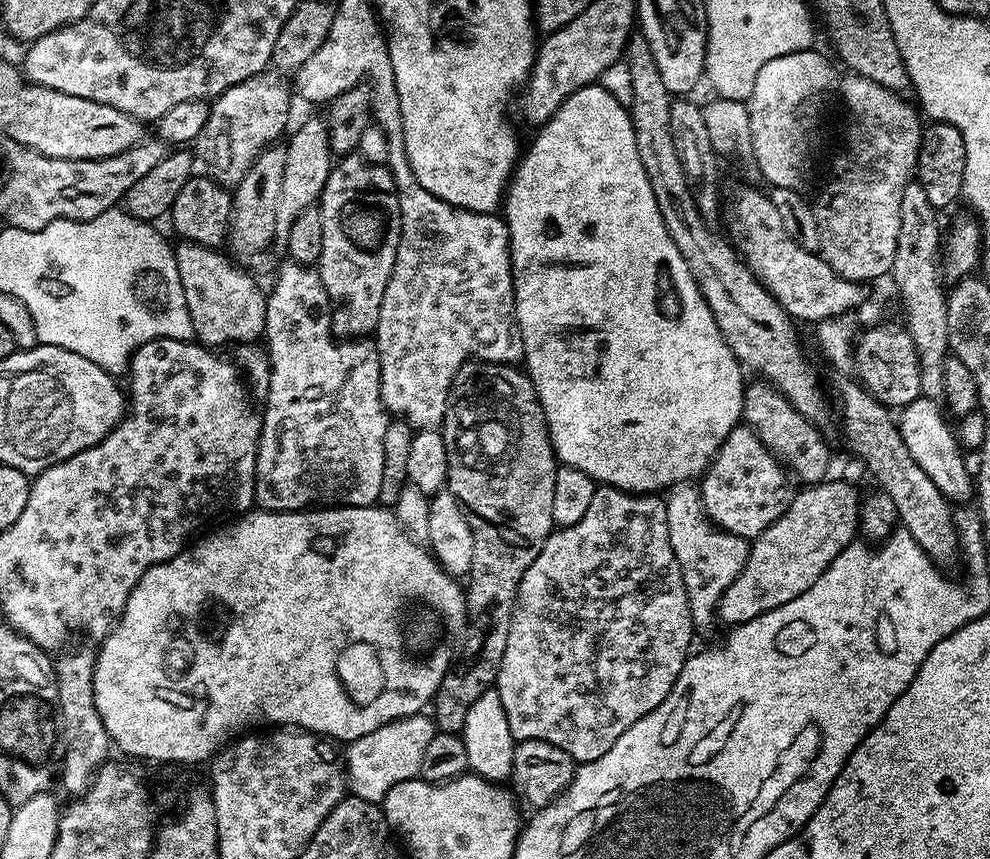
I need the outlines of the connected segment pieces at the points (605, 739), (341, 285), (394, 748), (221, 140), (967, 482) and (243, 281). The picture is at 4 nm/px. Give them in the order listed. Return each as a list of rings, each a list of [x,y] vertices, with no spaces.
[[[597,487],[594,498],[590,498],[590,507],[586,514],[578,518],[573,528],[557,527],[546,538],[538,558],[530,562],[530,570],[522,578],[516,590],[516,608],[512,611],[510,638],[506,638],[506,650],[502,654],[502,666],[498,670],[495,690],[502,698],[502,707],[510,724],[510,734],[516,742],[521,740],[545,740],[570,754],[580,764],[602,758],[634,722],[654,711],[670,694],[676,685],[678,674],[690,655],[688,647],[692,644],[694,629],[692,615],[688,609],[688,595],[684,579],[680,573],[680,564],[674,558],[670,546],[670,530],[666,526],[666,506],[664,500],[656,494],[637,494],[624,492],[621,488]]]
[[[359,154],[341,156],[326,178],[318,207],[322,214],[322,254],[318,271],[328,295],[332,314],[332,334],[336,338],[368,338],[378,326],[382,298],[394,270],[400,245],[400,199],[391,172],[382,164],[371,164]]]
[[[428,714],[402,716],[362,734],[362,738],[351,741],[343,753],[342,759],[346,769],[346,784],[351,795],[362,798],[371,804],[380,804],[390,786],[398,782],[417,779],[422,766],[422,754],[430,738],[438,731],[433,717]]]
[[[261,74],[246,78],[230,86],[221,96],[211,101],[206,126],[199,140],[194,144],[195,155],[199,163],[201,160],[208,167],[205,168],[206,174],[211,180],[217,180],[225,186],[240,184],[246,170],[250,170],[258,154],[262,154],[264,148],[277,143],[285,135],[289,127],[288,92],[290,96],[290,88],[289,85],[287,88],[280,81],[283,79],[279,75],[268,75]]]
[[[916,399],[902,408],[898,416],[898,425],[902,438],[910,455],[922,466],[922,470],[933,479],[934,485],[951,502],[968,500],[974,496],[974,476],[968,472],[968,464],[964,461],[965,453],[956,438],[953,425],[944,421],[940,413],[941,405],[934,400]]]
[[[180,242],[175,245],[174,251],[176,253],[176,265],[178,266],[178,278],[182,282],[182,294],[186,298],[186,306],[190,314],[190,322],[192,323],[192,330],[195,339],[205,346],[235,346],[237,344],[250,344],[259,341],[264,334],[264,327],[266,326],[266,306],[268,305],[266,299],[265,289],[260,289],[256,285],[256,280],[252,276],[247,276],[242,269],[239,268],[239,263],[233,262],[227,255],[223,256],[223,251],[215,248],[207,248],[201,244],[190,244],[187,242]]]

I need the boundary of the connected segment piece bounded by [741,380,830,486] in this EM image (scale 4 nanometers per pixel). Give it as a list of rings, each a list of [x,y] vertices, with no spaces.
[[[754,380],[745,387],[743,396],[743,423],[751,428],[756,437],[803,485],[823,483],[829,475],[830,450],[819,428],[808,419],[772,384],[764,380]]]

